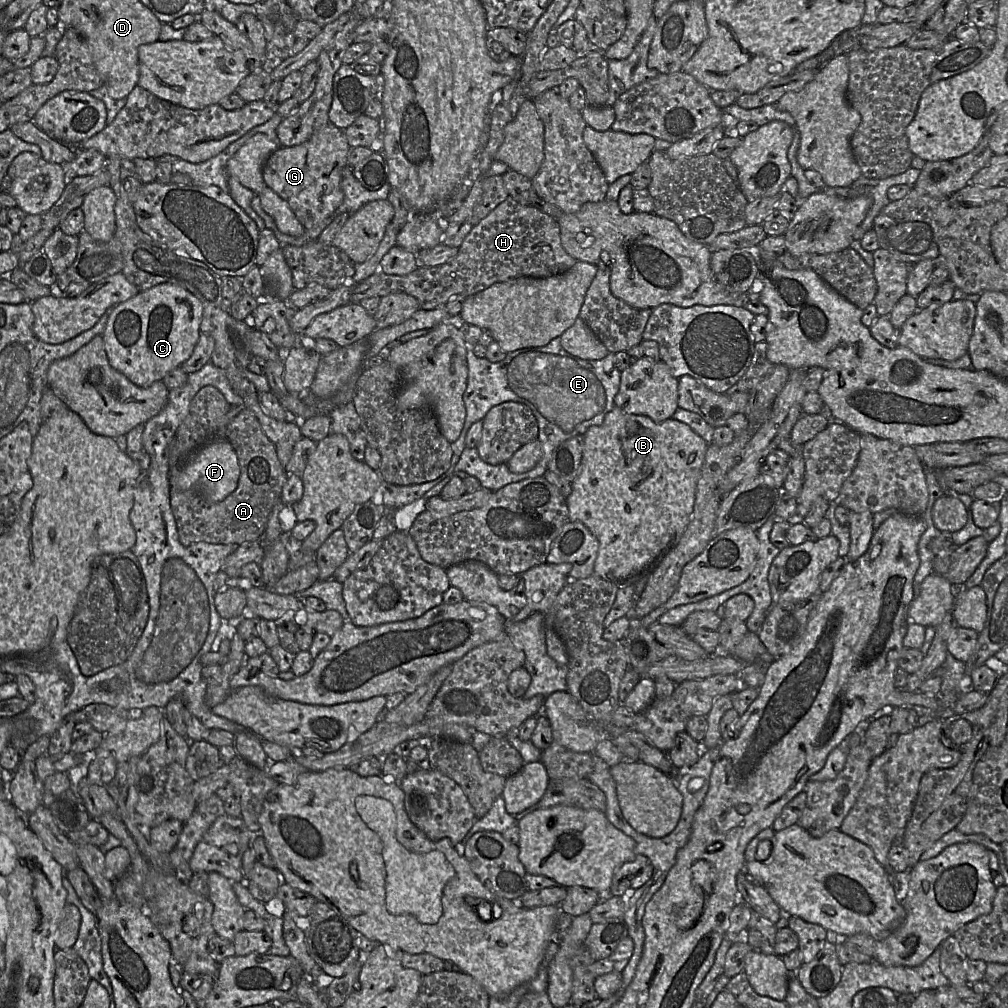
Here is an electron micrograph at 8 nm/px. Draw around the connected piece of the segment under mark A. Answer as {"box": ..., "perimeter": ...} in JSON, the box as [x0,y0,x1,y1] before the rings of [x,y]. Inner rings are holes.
{"box":[169,386,288,546],"perimeter":[[[204,386],[192,399],[188,414],[170,445],[169,470],[172,465],[182,465],[206,443],[222,438],[232,444],[240,466],[237,488],[220,502],[211,502],[197,491],[170,487],[170,504],[183,546],[197,542],[244,544],[258,540],[266,529],[274,505],[281,500],[288,473],[278,459],[275,445],[250,409],[243,408],[236,414],[237,409],[228,403],[216,387]]]}

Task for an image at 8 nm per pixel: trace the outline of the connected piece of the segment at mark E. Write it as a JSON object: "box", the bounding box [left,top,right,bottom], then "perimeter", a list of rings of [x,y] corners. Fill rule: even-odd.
{"box":[383,337,621,510],"perimeter":[[[556,337],[546,346],[522,348],[507,353],[505,359],[499,362],[490,362],[486,357],[478,358],[471,346],[468,346],[466,356],[468,380],[463,394],[466,417],[459,438],[451,443],[452,458],[449,469],[435,480],[422,484],[399,486],[387,483],[383,493],[383,505],[386,509],[396,510],[420,499],[444,478],[454,476],[455,471],[464,471],[476,477],[482,487],[491,491],[499,490],[513,482],[543,476],[558,445],[574,436],[584,435],[591,426],[600,425],[605,415],[615,407],[614,398],[619,391],[621,377],[621,371],[615,366],[615,353],[609,352],[600,360],[583,360],[567,352],[561,345],[560,337]],[[507,401],[527,405],[538,422],[542,457],[536,466],[527,472],[513,473],[506,463],[488,464],[480,458],[476,447],[465,447],[470,426],[483,420],[492,407]]]}

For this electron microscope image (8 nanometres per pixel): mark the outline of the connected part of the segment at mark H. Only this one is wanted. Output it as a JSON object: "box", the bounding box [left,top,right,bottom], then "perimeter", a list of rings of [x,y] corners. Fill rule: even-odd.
{"box":[350,195,577,310],"perimeter":[[[508,195],[502,203],[472,227],[453,259],[438,266],[417,267],[404,276],[377,271],[359,283],[350,281],[353,284],[350,302],[359,303],[365,298],[381,298],[402,292],[415,297],[420,309],[433,310],[444,306],[455,296],[466,298],[487,289],[494,283],[522,276],[545,278],[561,274],[577,261],[561,244],[560,226],[556,218],[535,206],[523,206]]]}

